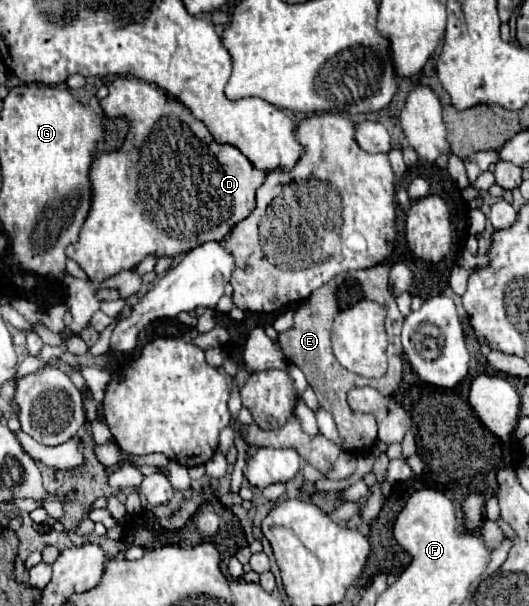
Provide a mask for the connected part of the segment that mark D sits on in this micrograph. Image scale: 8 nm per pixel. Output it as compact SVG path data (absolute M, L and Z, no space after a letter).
M116 78L112 84L110 84L110 94L108 98L104 98L102 102L102 108L106 112L108 118L128 118L130 120L130 132L128 132L128 138L124 142L124 148L118 150L118 152L98 152L96 158L94 158L94 166L92 166L92 172L90 172L90 180L94 182L94 198L92 198L92 208L90 208L90 214L82 226L82 232L80 232L80 238L78 242L74 242L68 250L66 250L66 256L72 258L86 274L90 280L104 280L104 278L110 278L114 274L118 274L120 270L130 270L134 268L140 260L144 260L148 254L156 254L156 256L176 256L180 252L186 252L202 242L208 242L208 240L224 240L226 234L230 232L230 228L240 222L242 218L246 218L246 214L250 214L250 210L254 210L254 192L256 188L264 182L264 176L266 172L264 170L258 170L238 148L234 146L224 146L224 144L216 144L214 138L210 136L210 132L206 130L206 126L196 120L192 116L192 112L176 98L170 98L166 96L166 92L162 92L158 86L154 84L148 84L148 82L142 82L138 78Z

